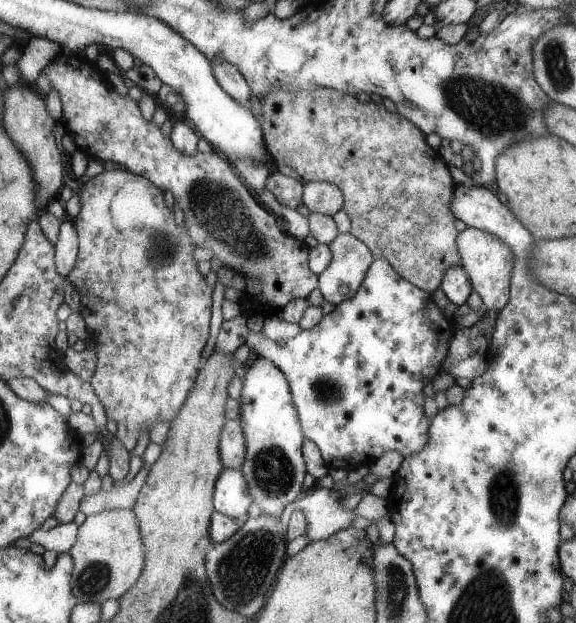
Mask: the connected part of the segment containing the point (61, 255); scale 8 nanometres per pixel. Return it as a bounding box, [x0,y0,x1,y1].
[54,219,78,279]

